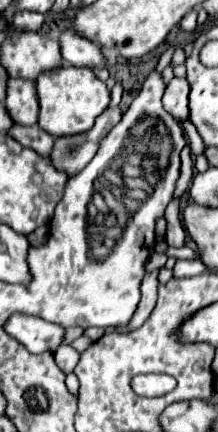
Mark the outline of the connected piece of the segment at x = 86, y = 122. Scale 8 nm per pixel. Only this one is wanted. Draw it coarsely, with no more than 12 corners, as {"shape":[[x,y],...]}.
{"shape":[[60,66],[36,80],[38,126],[82,134],[110,104],[90,68]]}

